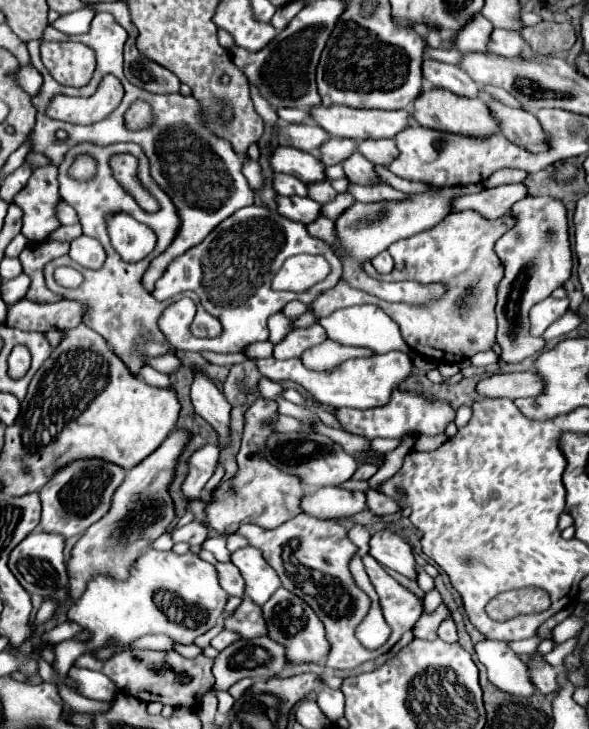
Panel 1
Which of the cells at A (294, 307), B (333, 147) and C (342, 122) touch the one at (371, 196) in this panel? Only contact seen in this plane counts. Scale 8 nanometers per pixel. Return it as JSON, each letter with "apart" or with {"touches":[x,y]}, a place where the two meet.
{"A":"apart","B":"apart","C":"apart"}

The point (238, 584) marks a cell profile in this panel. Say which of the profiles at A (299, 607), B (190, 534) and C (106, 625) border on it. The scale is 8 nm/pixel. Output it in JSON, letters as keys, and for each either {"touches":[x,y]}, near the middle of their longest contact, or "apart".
{"A":"apart","B":"apart","C":{"touches":[219,581]}}

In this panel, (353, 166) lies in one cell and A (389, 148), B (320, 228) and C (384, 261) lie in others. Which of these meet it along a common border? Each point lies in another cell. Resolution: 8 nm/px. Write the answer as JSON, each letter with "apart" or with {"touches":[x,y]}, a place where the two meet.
{"A":{"touches":[366,158]},"B":"apart","C":"apart"}

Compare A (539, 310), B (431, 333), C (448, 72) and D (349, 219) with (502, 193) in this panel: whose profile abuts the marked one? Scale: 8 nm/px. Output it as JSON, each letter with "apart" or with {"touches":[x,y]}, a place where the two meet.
{"A":"apart","B":{"touches":[480,213]},"C":"apart","D":{"touches":[461,194]}}

